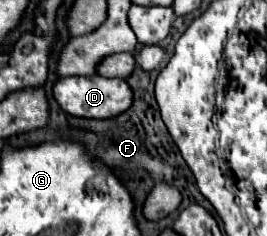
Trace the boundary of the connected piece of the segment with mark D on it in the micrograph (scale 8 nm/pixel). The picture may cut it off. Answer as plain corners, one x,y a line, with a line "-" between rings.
99,74
93,76
69,76
61,78
53,86
53,96
61,104
61,108
73,116
83,118
113,118
125,112
133,104
133,90
121,78
105,78

